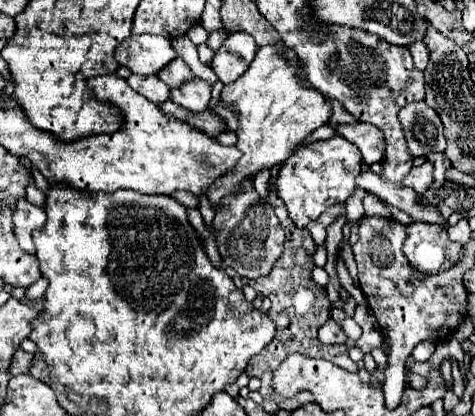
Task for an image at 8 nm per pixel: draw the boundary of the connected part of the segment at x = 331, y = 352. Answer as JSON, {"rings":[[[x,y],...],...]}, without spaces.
{"rings":[[[270,191],[266,201],[274,207],[274,213],[282,225],[282,229],[286,231],[286,249],[282,253],[282,257],[276,261],[274,269],[270,271],[268,277],[264,277],[262,281],[250,281],[250,285],[260,291],[262,295],[266,295],[272,303],[272,307],[268,309],[268,319],[276,325],[276,335],[272,339],[270,345],[266,345],[256,357],[252,357],[246,365],[246,373],[248,375],[256,375],[262,379],[262,387],[260,393],[266,399],[278,399],[278,395],[272,391],[272,377],[274,377],[274,369],[286,359],[286,355],[292,353],[300,353],[304,357],[314,357],[314,359],[326,359],[336,363],[338,367],[346,369],[346,371],[354,371],[358,373],[358,365],[348,357],[348,349],[346,345],[320,345],[316,339],[316,333],[320,329],[320,325],[324,325],[330,317],[330,303],[326,297],[326,289],[316,285],[310,277],[312,269],[314,269],[314,249],[316,243],[312,241],[310,233],[306,233],[306,229],[298,229],[288,213],[286,213],[286,205],[278,199],[276,191]]]}

